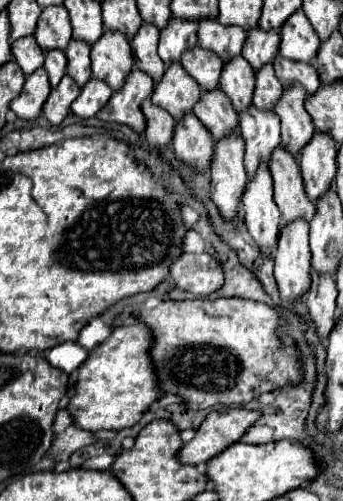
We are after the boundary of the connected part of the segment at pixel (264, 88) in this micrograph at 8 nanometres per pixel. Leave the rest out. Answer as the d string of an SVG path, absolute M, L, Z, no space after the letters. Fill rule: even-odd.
M272 65L262 67L262 71L256 73L254 107L260 111L274 111L282 93L284 93L284 87L282 87L282 83L278 83Z

